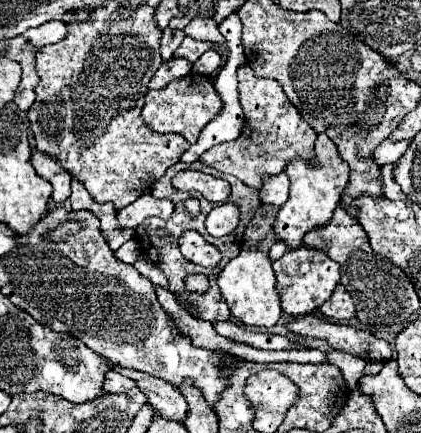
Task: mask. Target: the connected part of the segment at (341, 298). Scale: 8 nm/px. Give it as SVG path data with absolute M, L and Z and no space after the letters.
M339 284L333 292L333 296L319 308L319 312L325 318L333 318L333 320L349 320L355 316L355 304L351 300L351 296L345 292L345 288Z

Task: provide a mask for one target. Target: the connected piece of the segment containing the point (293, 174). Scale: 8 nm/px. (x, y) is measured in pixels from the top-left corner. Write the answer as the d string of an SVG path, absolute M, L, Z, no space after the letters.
M319 134L315 140L315 166L309 166L303 160L293 160L285 172L291 178L291 194L275 218L273 232L281 242L287 244L289 250L295 250L303 246L303 238L307 232L323 228L331 222L333 210L339 206L341 194L349 182L349 166L339 158L337 148L329 140L329 136Z

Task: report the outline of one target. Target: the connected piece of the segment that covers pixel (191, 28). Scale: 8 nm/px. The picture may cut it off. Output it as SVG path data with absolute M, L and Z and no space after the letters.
M195 18L187 24L185 34L193 40L207 40L213 44L226 46L226 41L217 28L217 22L211 18Z

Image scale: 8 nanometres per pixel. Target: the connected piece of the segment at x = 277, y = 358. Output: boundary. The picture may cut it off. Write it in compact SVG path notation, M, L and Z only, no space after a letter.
M157 288L157 298L159 298L159 304L161 304L161 308L169 314L169 318L175 322L175 328L179 330L179 334L183 334L183 336L187 336L189 340L191 340L191 344L193 346L197 346L197 348L205 348L205 350L211 350L211 352L227 352L227 354L233 354L233 356L237 356L239 360L253 360L253 362L313 362L313 364L327 364L329 360L327 360L327 354L325 352L321 352L321 350L307 350L307 348L303 348L303 350L283 350L283 352L269 352L269 350L257 350L257 348L251 348L251 346L245 346L245 344L237 344L237 342L231 342L231 340L227 340L227 338L223 338L223 336L219 336L215 330L213 330L213 326L211 326L211 322L205 322L205 320L195 320L177 300L175 300L175 296L169 292L169 290L165 290L165 288Z

